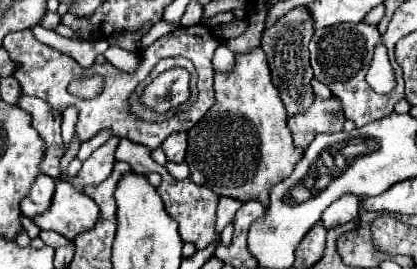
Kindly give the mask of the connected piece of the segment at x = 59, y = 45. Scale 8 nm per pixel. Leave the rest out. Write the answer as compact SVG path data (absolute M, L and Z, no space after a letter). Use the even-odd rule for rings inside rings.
M40 24L32 26L32 32L38 40L46 42L48 46L52 46L58 52L66 52L70 54L82 68L90 68L96 60L98 54L102 54L102 50L106 48L106 40L96 40L96 42L82 42L82 40L72 40L72 38L62 38L58 36L54 30L46 30ZM104 44L104 46L100 46Z

